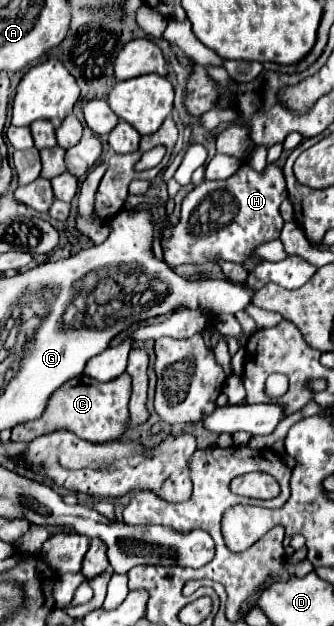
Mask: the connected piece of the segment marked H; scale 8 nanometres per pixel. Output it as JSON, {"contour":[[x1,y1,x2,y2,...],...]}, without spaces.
{"contour":[[244,164,240,172,228,180,204,180,182,202,180,222,164,226,164,260,170,266,204,264,216,262,218,258,242,264,256,246,280,236,284,226,280,204,284,198,286,182,276,164,268,164,264,174]]}

